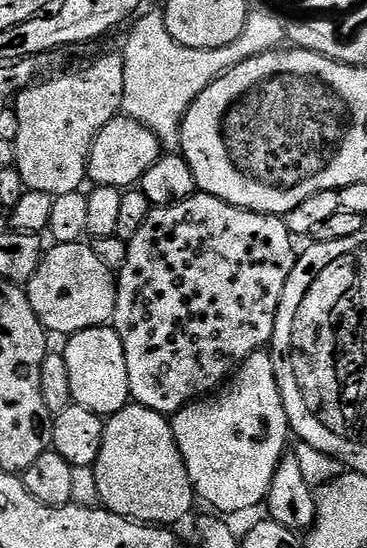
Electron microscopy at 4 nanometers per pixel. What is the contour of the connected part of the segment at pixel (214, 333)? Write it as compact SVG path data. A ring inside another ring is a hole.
M196 192L187 198L173 201L171 204L157 205L155 208L149 209L142 226L134 232L132 238L127 239L128 251L124 266L118 271L116 278L116 303L111 320L111 325L118 332L118 336L122 340L122 348L126 352L128 393L135 405L145 406L159 414L171 416L177 410L187 406L189 402L195 402L211 395L249 354L267 347L271 343L276 323L276 309L284 291L284 284L292 271L294 261L292 242L294 242L294 236L288 231L287 221L283 217L244 210L240 206L223 202L203 192Z

